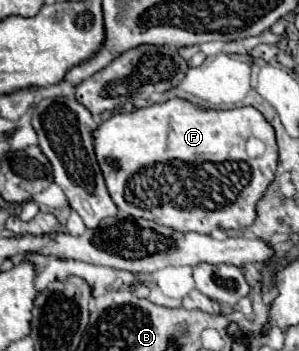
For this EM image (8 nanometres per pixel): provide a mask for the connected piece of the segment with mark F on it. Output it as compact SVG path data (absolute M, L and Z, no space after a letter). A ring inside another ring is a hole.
M171 98L129 114L115 114L93 136L97 162L117 208L133 218L153 220L179 232L211 234L217 228L241 230L251 226L257 216L257 202L265 196L277 170L275 130L253 106L203 110L189 100Z

